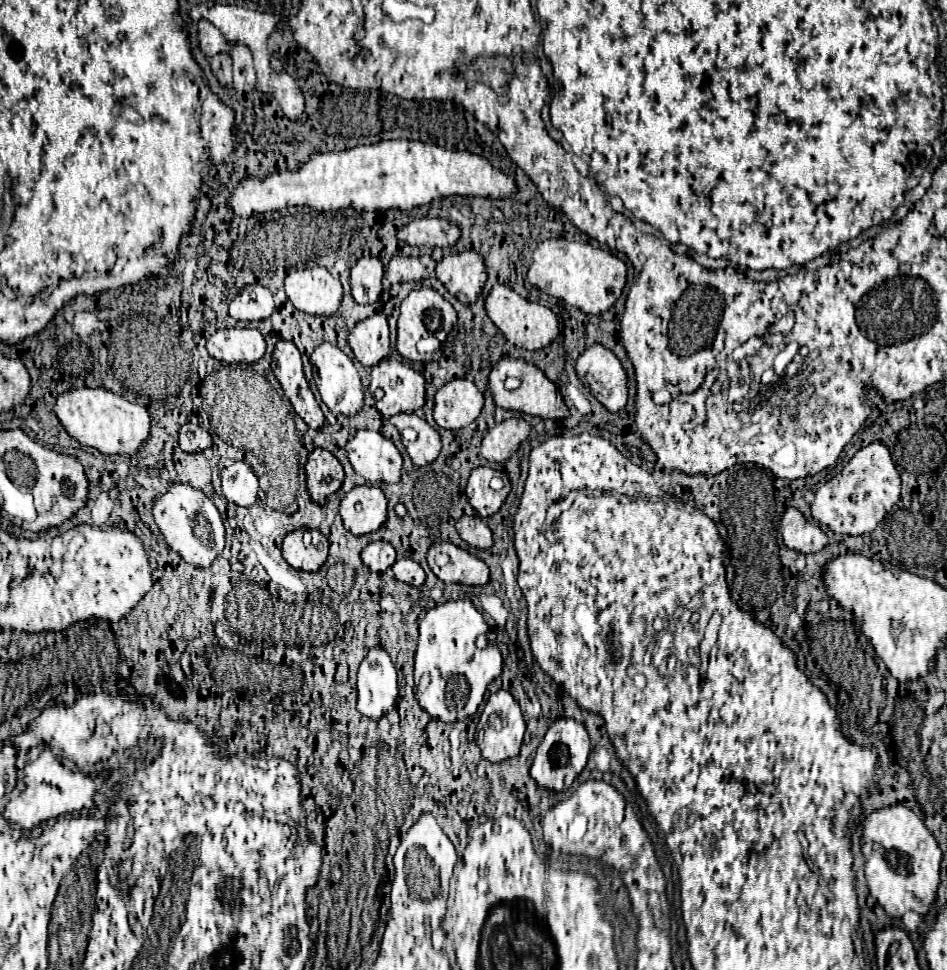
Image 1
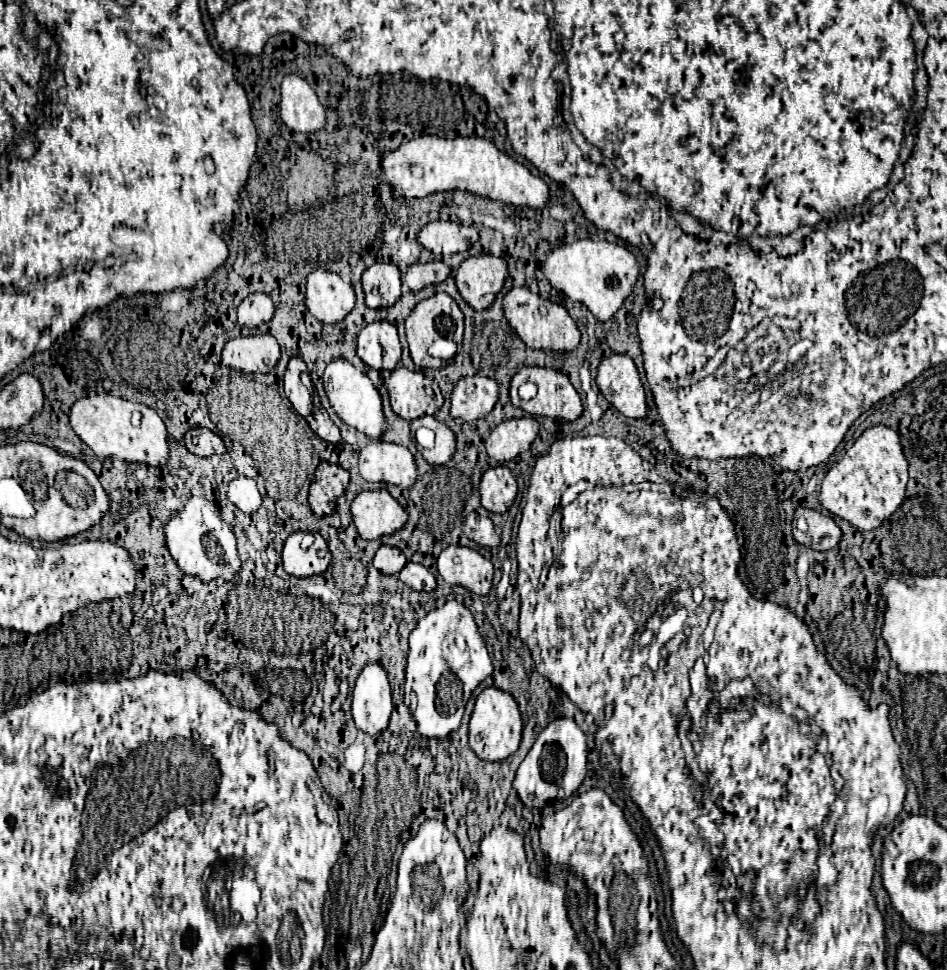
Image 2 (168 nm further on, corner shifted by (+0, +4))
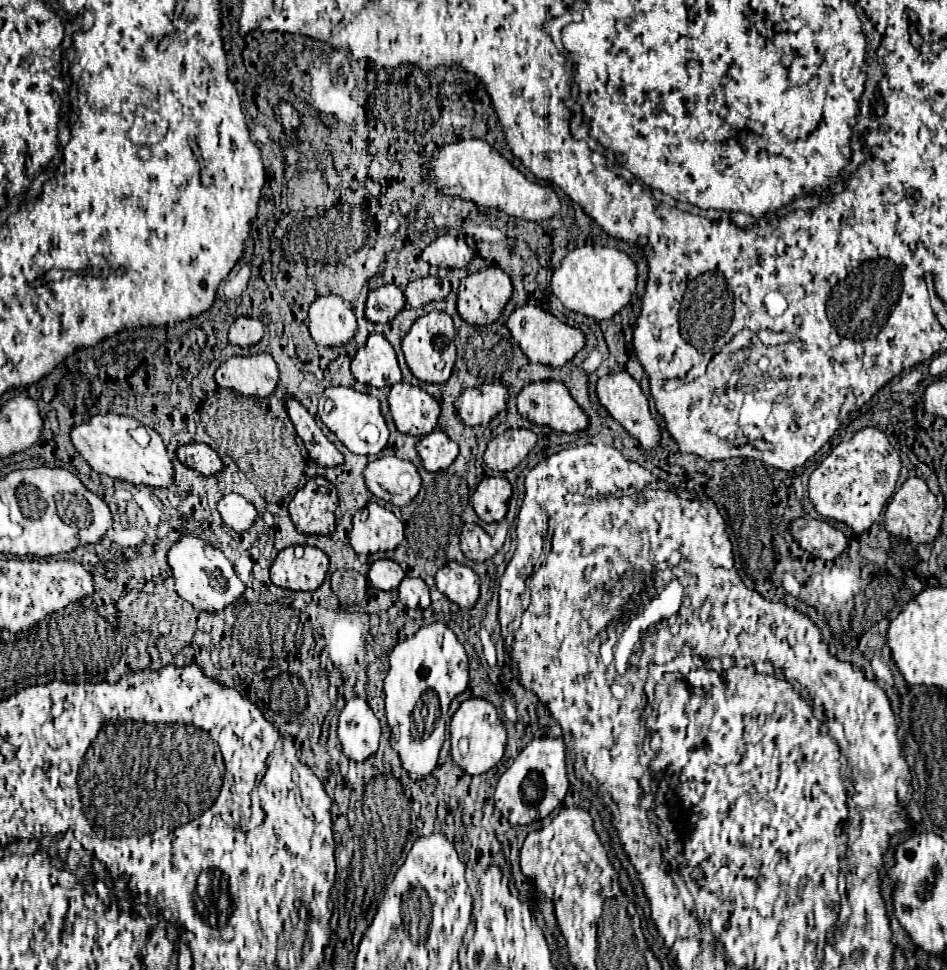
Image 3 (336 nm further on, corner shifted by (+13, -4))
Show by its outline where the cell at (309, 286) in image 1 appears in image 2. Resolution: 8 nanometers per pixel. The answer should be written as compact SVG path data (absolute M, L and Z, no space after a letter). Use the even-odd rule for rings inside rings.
M314 270L306 278L306 308L310 314L324 322L334 324L340 322L352 308L356 296L348 282L344 282L338 274L326 270Z

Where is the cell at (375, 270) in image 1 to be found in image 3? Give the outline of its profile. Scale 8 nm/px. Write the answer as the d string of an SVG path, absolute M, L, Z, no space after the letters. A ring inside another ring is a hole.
M395 284L381 286L377 290L369 292L365 316L375 324L387 324L391 322L401 310L405 308L403 292Z

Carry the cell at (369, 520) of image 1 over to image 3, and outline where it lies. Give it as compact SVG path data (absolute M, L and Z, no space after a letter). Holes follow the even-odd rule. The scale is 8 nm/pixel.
M369 502L353 516L351 546L357 554L395 550L403 542L403 522L377 502Z

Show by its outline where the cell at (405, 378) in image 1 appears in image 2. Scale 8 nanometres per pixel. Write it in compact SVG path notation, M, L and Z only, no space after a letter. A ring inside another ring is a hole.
M398 366L384 380L394 414L404 420L416 420L424 414L432 416L442 406L444 398L434 380L426 378L422 370L408 370Z

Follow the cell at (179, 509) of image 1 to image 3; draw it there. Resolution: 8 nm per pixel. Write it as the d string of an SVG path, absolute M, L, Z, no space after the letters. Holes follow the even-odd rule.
M185 534L175 546L171 546L169 566L173 570L177 594L183 600L187 600L195 610L221 612L229 604L239 600L241 594L245 592L245 582L235 574L231 562L223 556L223 552L215 550L211 544L207 544L197 536Z

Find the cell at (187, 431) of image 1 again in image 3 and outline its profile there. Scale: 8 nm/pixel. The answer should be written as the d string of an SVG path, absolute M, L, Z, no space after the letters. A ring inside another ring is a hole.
M197 442L185 444L177 450L177 458L181 464L201 472L203 476L219 474L225 468L221 458L217 456L217 452L207 444L197 444Z

